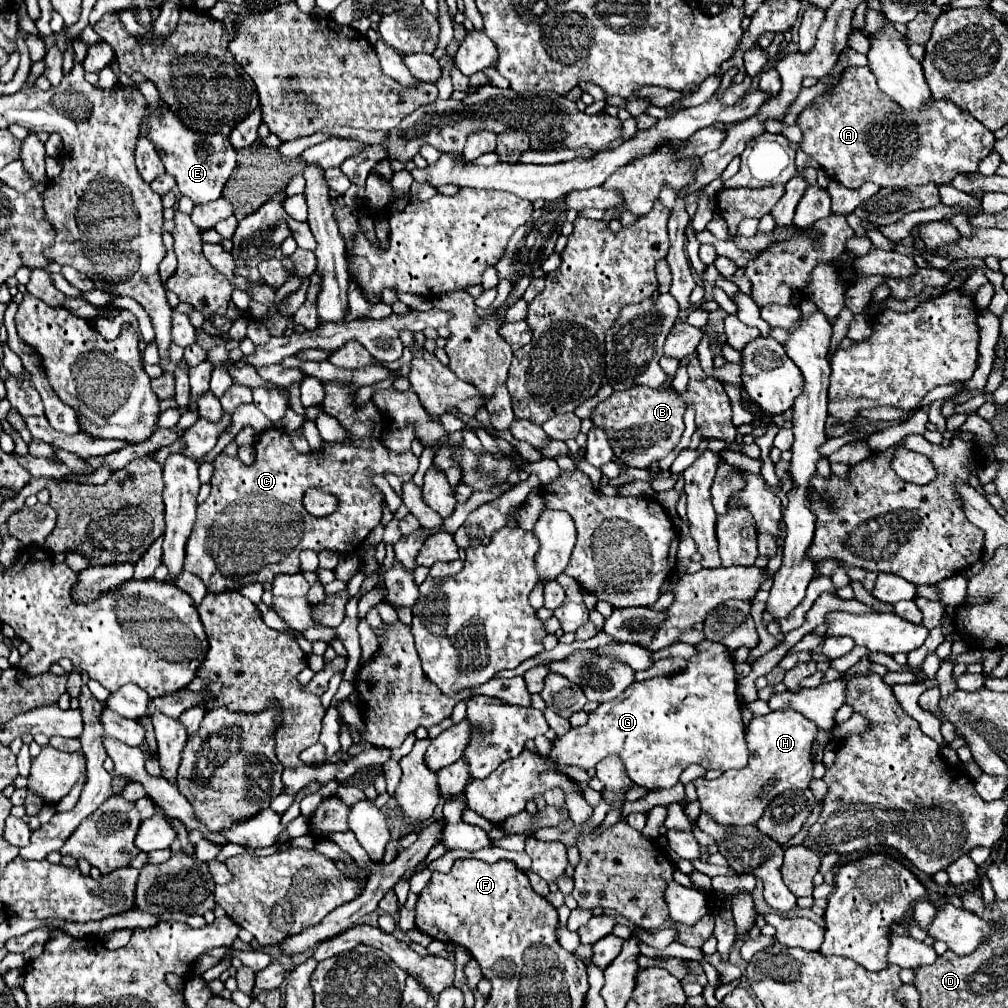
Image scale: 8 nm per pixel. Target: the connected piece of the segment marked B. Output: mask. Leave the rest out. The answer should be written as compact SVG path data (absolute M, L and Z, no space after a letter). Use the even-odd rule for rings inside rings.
M631 386L629 390L613 392L609 398L601 400L591 412L591 422L607 434L609 444L621 462L631 468L647 468L677 448L685 432L683 414L685 402L673 388Z

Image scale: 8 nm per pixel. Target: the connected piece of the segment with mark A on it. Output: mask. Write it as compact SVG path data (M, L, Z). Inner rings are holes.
M849 66L837 94L819 98L798 115L797 122L803 130L801 150L817 160L829 178L847 188L859 188L863 182L891 188L927 182L941 186L957 170L977 172L979 162L995 144L993 132L971 114L957 110L953 102L933 100L921 114L901 110L879 90L869 66Z

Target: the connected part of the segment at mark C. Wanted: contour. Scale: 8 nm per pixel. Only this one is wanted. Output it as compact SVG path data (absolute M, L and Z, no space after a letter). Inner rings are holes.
M325 382L325 414L335 416L343 428L351 434L351 440L345 444L325 444L319 452L299 454L295 452L291 438L285 430L265 430L259 434L255 444L255 462L251 466L245 466L239 458L229 456L217 456L213 466L213 478L211 478L211 494L209 498L197 508L197 526L193 528L193 534L187 542L187 558L185 558L185 570L199 576L209 592L219 594L227 590L237 590L247 584L265 584L273 582L279 574L297 574L301 568L299 554L303 550L331 550L337 554L351 554L359 550L367 534L381 522L381 500L383 492L371 484L367 474L359 468L359 464L377 464L377 474L393 472L403 482L407 482L419 466L417 456L413 454L393 454L381 446L381 434L383 428L389 428L389 422L385 422L385 416L377 412L377 408L369 402L361 408L353 406L355 392L349 392L341 384ZM305 488L319 488L325 492L331 492L337 496L339 506L333 514L325 518L325 522L309 522L309 514L303 508L303 494Z

